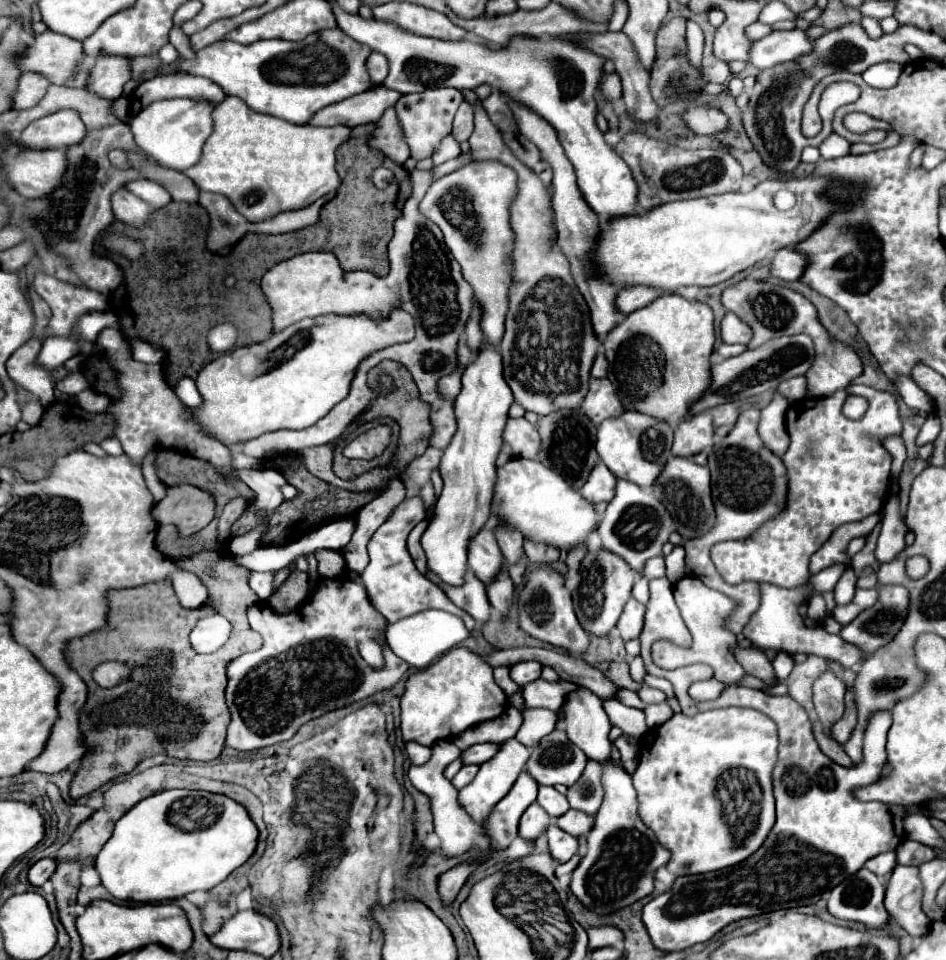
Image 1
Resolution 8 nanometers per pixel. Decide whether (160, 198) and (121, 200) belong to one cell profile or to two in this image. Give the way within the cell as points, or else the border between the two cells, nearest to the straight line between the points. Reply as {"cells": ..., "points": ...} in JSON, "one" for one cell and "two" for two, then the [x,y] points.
{"cells":"two","points":[[124,185],[127,190],[130,190],[132,193],[134,193],[134,195],[137,195],[140,199],[143,199],[146,203],[149,203],[155,210]]}

